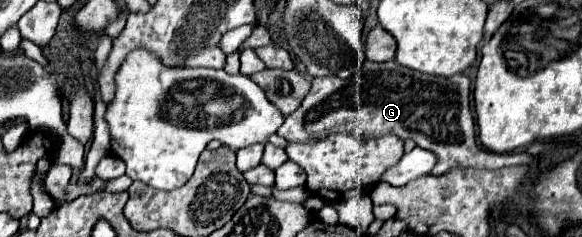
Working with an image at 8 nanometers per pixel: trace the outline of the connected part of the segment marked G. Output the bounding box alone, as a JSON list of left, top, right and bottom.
[278,61,534,175]

